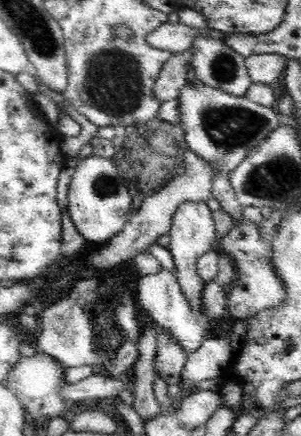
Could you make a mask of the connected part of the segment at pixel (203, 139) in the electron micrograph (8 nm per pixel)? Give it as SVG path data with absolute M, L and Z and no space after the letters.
M187 80L177 99L180 122L188 149L214 167L212 195L219 200L221 209L231 216L233 225L241 225L245 219L236 198L235 190L229 182L231 171L247 157L247 153L259 145L269 133L277 129L279 114L271 107L259 105L246 96L236 96L211 87L201 80Z

